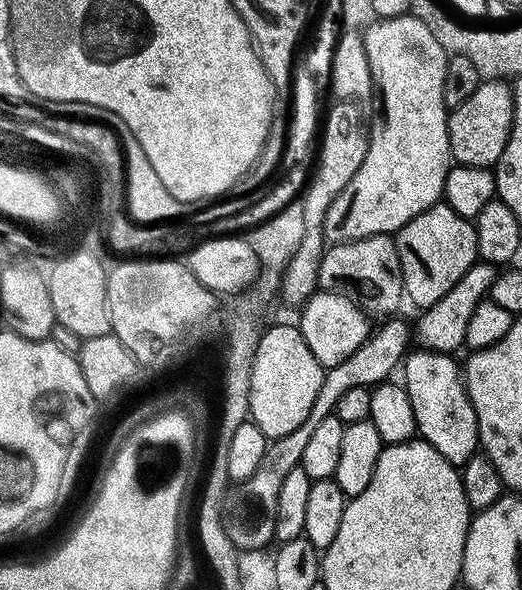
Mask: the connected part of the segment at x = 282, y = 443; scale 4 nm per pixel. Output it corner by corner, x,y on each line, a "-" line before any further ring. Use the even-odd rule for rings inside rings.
400,315
393,316
385,320
381,329
373,328
369,332
368,338
342,363
331,366
325,372
322,379
322,387
318,390
318,395
314,398
314,407
310,407
310,415
302,427
290,431
290,435
275,438
269,444
264,453
262,463
250,479
233,484
229,488
224,499
223,519
226,527
226,535
236,545
237,550
245,551
252,549
267,550
273,544
276,535
276,516
278,515
278,491
282,491
282,482
286,475
294,471
299,466
302,459
302,450
306,447
310,435
314,432
314,427
322,423
322,419
333,416
336,411
338,399
342,399
342,394
350,391
350,387
375,387
385,384
392,372
401,368
402,362
409,352
410,342
414,337
414,329
400,318

